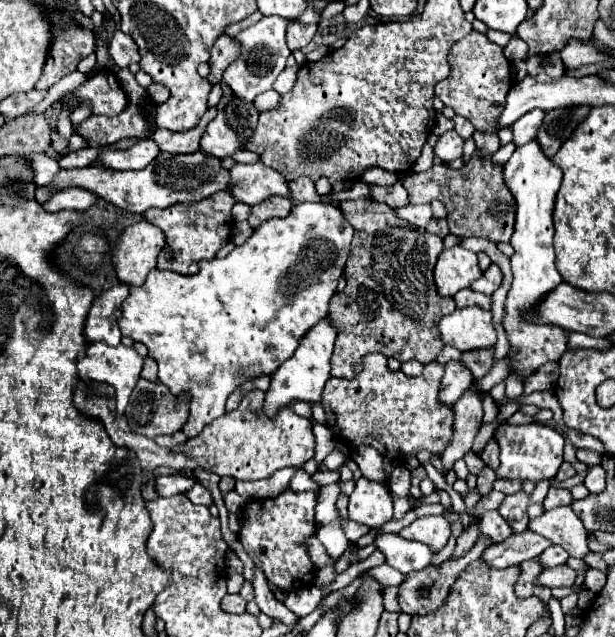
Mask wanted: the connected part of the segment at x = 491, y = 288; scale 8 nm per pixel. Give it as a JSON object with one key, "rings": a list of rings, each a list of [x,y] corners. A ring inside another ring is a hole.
{"rings":[[[492,263],[492,265],[482,273],[482,277],[478,277],[478,281],[474,281],[470,287],[472,287],[474,291],[492,295],[492,293],[500,287],[500,283],[502,283],[502,271],[500,271],[498,265]]]}

